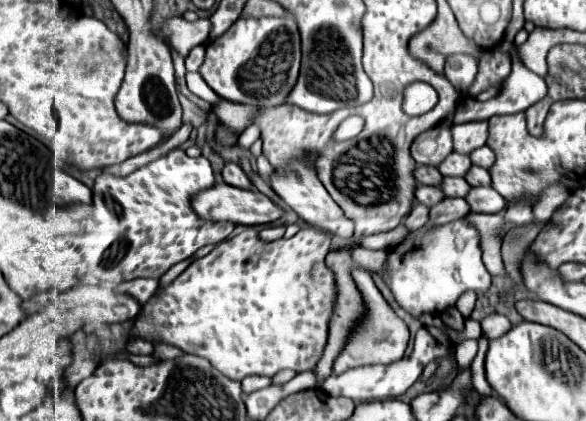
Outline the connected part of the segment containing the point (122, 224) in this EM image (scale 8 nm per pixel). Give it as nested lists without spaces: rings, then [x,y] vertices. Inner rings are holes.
[[[180,148],[174,149],[162,159],[140,167],[128,177],[112,177],[102,173],[96,177],[92,189],[92,207],[88,209],[92,217],[98,219],[98,201],[116,201],[122,207],[122,217],[100,219],[100,225],[104,227],[92,227],[94,235],[76,237],[74,247],[80,251],[90,273],[96,275],[100,281],[118,285],[122,281],[138,277],[160,279],[172,265],[192,257],[200,247],[218,245],[232,233],[234,223],[204,221],[190,207],[190,197],[196,191],[210,187],[212,183],[214,173],[208,159],[190,159]],[[98,193],[104,193],[110,199],[98,199]],[[96,233],[100,233],[100,237]]]

